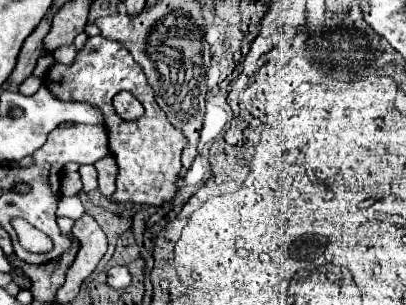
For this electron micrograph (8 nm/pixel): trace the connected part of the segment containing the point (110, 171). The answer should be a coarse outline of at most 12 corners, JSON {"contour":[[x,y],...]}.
{"contour":[[108,153],[96,165],[100,191],[112,193],[118,173],[116,159]]}

